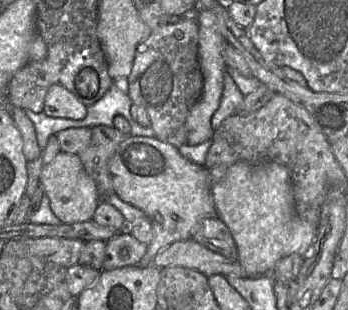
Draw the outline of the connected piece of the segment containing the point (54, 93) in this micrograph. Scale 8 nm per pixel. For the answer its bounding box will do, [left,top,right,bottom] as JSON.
[43,84,87,120]

